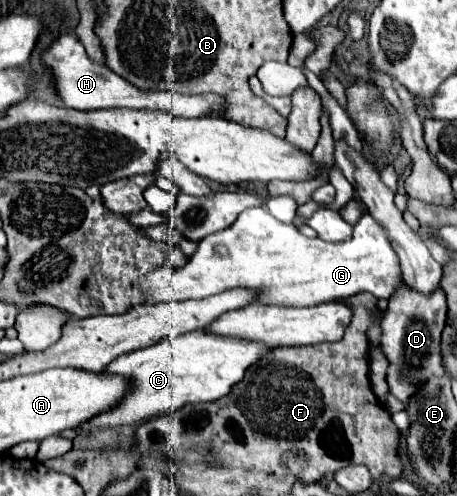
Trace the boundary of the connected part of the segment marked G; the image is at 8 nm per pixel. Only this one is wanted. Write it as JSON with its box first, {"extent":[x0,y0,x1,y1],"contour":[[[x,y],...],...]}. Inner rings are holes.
{"extent":[142,207,404,305],"contour":[[[254,207],[246,209],[238,221],[235,221],[228,229],[212,233],[210,237],[204,237],[202,243],[198,243],[196,253],[188,259],[188,263],[176,271],[176,269],[156,269],[154,273],[148,273],[142,277],[142,291],[146,293],[146,303],[160,303],[160,301],[184,301],[184,299],[204,299],[216,293],[222,293],[232,287],[252,287],[252,289],[266,289],[266,297],[262,297],[260,305],[318,305],[320,301],[342,301],[358,293],[372,293],[376,299],[390,299],[398,287],[404,285],[400,259],[396,251],[390,245],[390,239],[384,231],[384,227],[372,219],[370,215],[364,215],[354,233],[352,239],[340,241],[340,243],[328,243],[318,237],[310,239],[298,233],[298,229],[292,223],[282,223],[274,219],[268,213],[268,207]]]}

